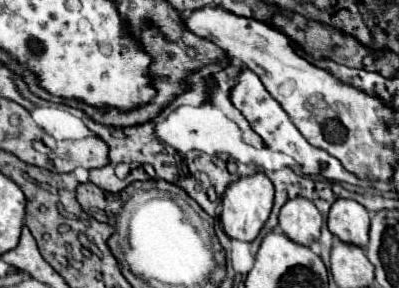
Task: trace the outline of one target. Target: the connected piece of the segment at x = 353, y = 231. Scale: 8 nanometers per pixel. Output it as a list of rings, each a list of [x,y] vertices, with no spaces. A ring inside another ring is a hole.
[[[337,199],[331,205],[327,225],[343,243],[365,247],[369,243],[369,211],[353,199]]]

